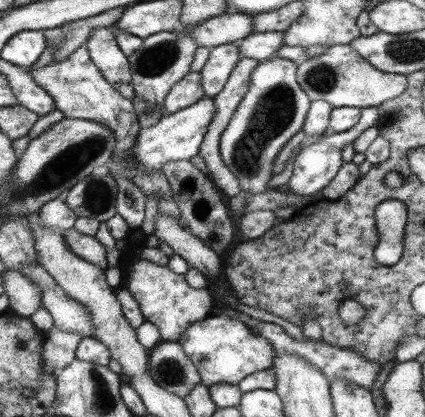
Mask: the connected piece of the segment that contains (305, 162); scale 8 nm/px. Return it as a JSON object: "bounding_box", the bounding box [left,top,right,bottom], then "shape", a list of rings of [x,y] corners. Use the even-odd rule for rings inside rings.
{"bounding_box":[287,108,380,196],"shape":[[[363,108],[360,111],[360,118],[356,125],[342,131],[330,133],[329,136],[323,136],[317,142],[303,146],[300,152],[290,162],[293,167],[291,177],[288,179],[287,186],[291,193],[300,196],[310,196],[320,192],[334,177],[340,166],[344,164],[340,159],[340,151],[347,144],[351,144],[359,136],[360,132],[364,132],[366,128],[376,127],[380,122],[378,116],[378,108]]]}

